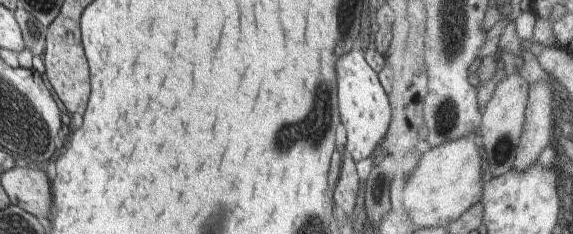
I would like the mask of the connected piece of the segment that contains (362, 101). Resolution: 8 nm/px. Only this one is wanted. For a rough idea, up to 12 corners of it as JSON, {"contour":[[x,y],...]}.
{"contour":[[364,47],[337,59],[343,151],[378,159],[393,111]]}

